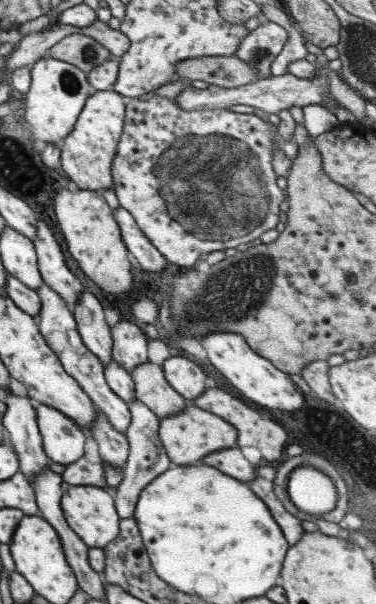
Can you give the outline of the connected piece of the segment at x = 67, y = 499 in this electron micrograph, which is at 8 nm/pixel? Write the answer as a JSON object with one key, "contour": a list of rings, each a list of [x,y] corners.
{"contour":[[[91,485],[70,486],[62,491],[60,507],[69,528],[88,546],[88,548],[103,548],[111,543],[118,533],[118,517],[114,507],[112,493],[106,488]]]}

